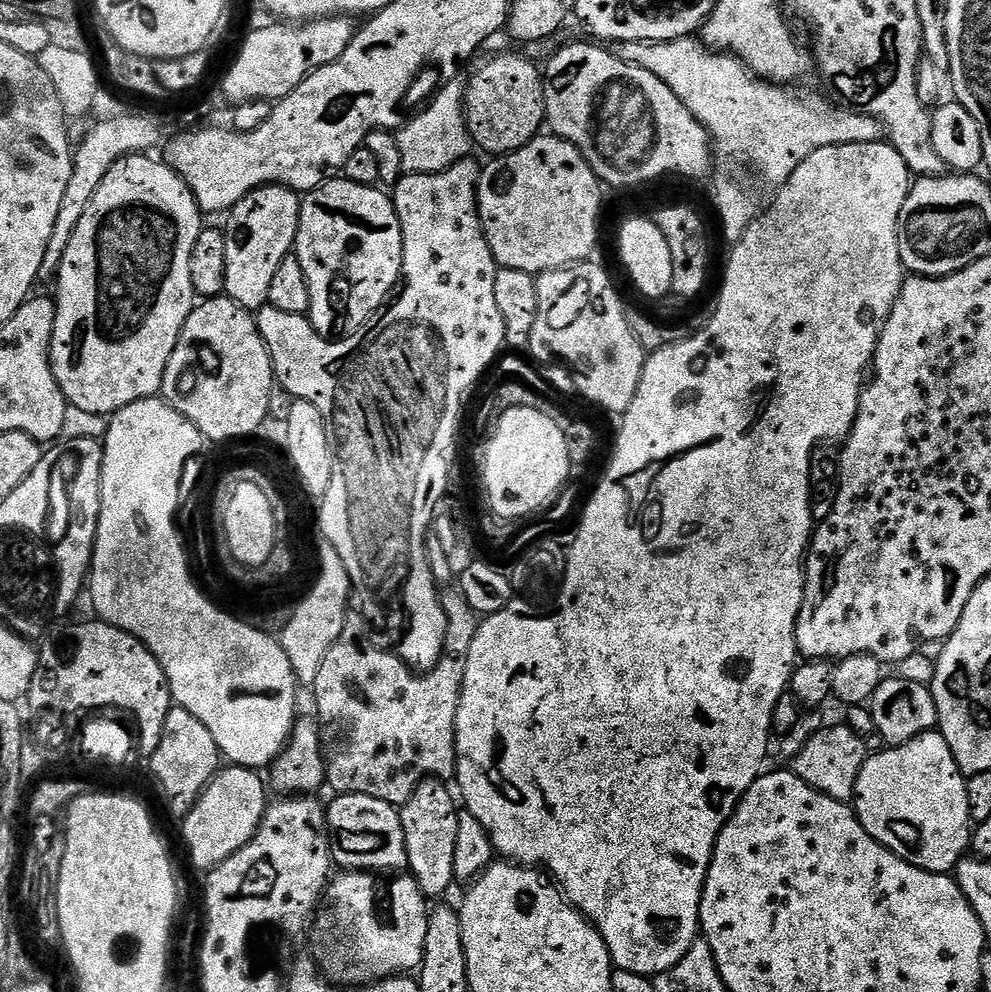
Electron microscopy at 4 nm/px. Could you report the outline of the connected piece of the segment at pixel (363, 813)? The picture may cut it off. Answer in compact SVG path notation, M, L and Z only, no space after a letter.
M345 792L335 797L336 801L326 808L326 831L332 859L348 870L371 870L376 874L396 874L408 868L406 834L402 830L402 818L397 805L370 798L366 794Z

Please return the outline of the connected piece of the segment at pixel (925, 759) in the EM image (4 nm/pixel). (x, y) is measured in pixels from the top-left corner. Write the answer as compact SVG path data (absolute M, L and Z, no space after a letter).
M939 731L924 732L910 742L888 746L877 756L869 755L856 776L854 807L862 826L884 848L900 856L907 864L927 872L951 873L969 851L974 821L968 801L968 781L956 765L946 738Z

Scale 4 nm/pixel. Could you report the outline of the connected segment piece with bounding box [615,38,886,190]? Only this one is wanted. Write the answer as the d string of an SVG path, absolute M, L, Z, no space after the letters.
M696 38L683 40L661 40L659 42L641 42L639 44L620 44L615 49L619 60L637 64L639 68L650 70L654 78L666 82L670 90L694 114L694 118L707 130L717 157L729 160L732 164L741 164L760 175L760 180L771 190L778 190L814 154L814 150L822 150L835 144L874 144L883 141L886 129L873 116L864 116L855 110L827 108L820 104L815 108L808 100L795 96L787 87L761 80L756 73L750 71L745 64L727 52L714 52Z

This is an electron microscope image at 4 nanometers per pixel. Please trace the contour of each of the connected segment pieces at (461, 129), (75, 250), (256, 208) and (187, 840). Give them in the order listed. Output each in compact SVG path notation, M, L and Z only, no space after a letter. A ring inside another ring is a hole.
M456 82L448 85L432 100L432 105L425 112L420 112L404 129L395 133L398 142L398 154L402 154L404 172L417 176L431 172L444 172L460 160L469 159L474 145L472 135L468 132L466 104L462 99L462 88ZM401 131L401 132L400 132Z
M133 154L124 156L102 178L102 182L94 190L94 194L84 207L78 218L78 226L70 234L70 242L66 246L66 254L62 254L60 270L55 277L56 317L54 318L54 334L52 335L52 369L54 378L68 399L69 405L88 416L111 417L126 406L139 400L151 400L164 387L164 371L166 362L170 362L170 354L174 354L174 346L182 334L182 326L186 326L186 318L190 318L194 307L194 293L190 282L190 254L194 254L194 242L198 242L198 234L202 227L202 213L190 186L163 159L155 160L152 154Z
M269 184L256 188L238 202L223 225L226 238L226 282L228 299L249 310L259 310L268 304L270 285L278 266L296 247L296 231L300 221L301 197L291 188Z
M228 766L228 769L226 768L217 771L208 787L200 795L200 799L196 801L192 811L182 820L182 824L184 824L184 844L188 847L188 856L192 859L194 867L204 868L203 870L216 868L222 862L226 862L226 858L230 858L235 852L242 850L242 846L246 846L254 838L254 834L260 829L261 820L264 819L264 809L266 807L264 788L266 792L266 784L265 781L264 784L260 781L261 773L239 766Z

